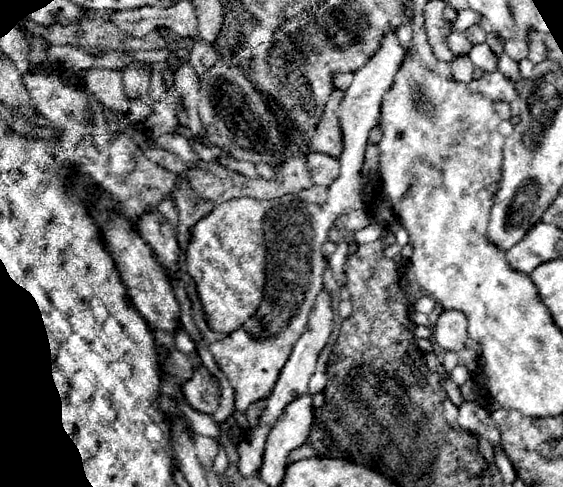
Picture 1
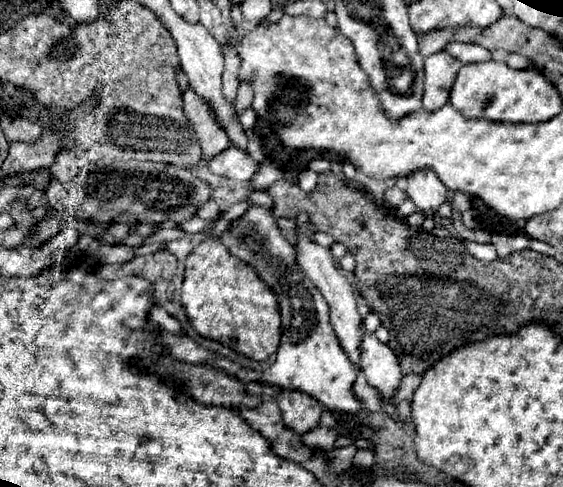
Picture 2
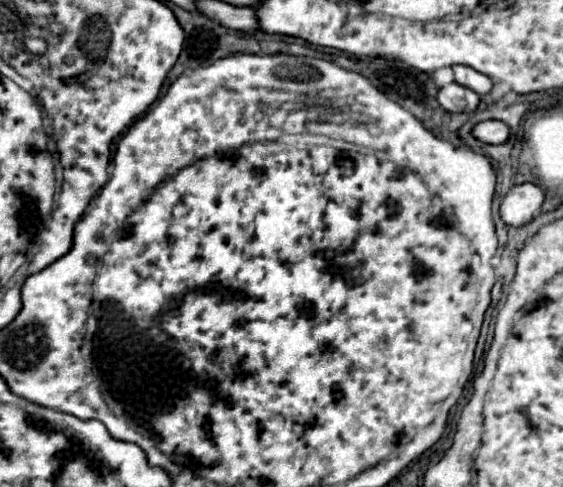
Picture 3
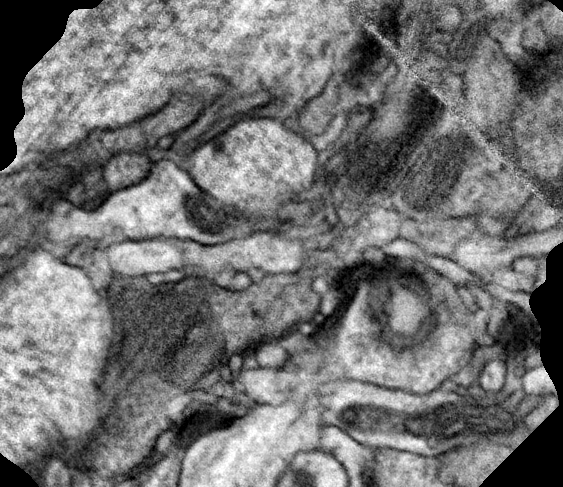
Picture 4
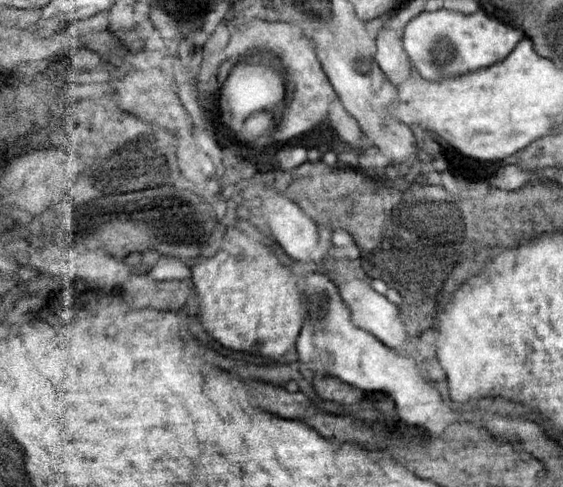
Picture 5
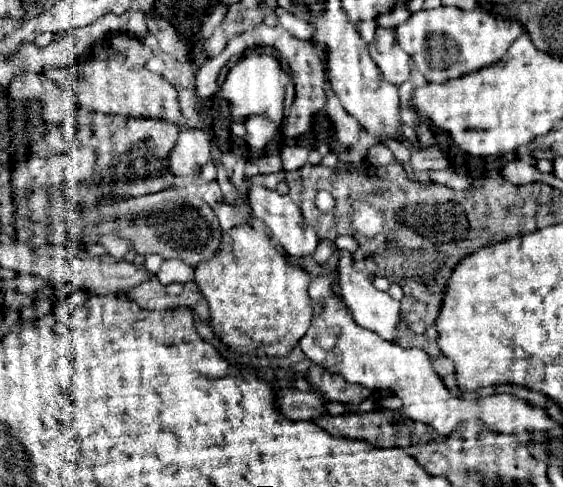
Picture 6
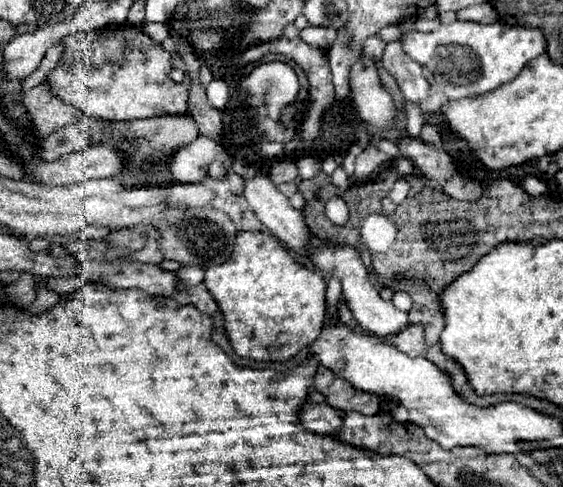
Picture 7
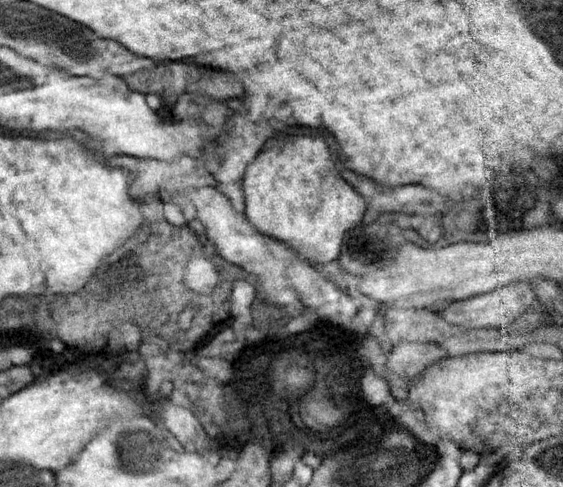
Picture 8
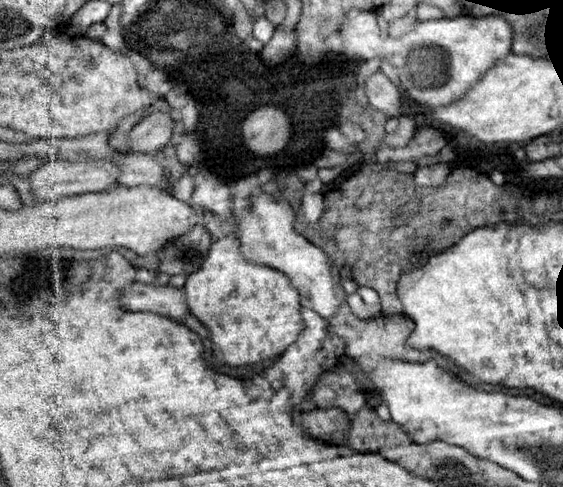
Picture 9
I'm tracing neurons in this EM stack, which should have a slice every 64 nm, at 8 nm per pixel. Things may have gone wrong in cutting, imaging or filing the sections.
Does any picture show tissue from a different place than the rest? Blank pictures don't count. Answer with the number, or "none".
3

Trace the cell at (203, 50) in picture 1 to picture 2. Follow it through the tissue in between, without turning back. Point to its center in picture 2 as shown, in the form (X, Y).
(65, 169)

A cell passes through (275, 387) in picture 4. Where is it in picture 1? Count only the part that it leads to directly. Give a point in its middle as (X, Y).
(450, 334)

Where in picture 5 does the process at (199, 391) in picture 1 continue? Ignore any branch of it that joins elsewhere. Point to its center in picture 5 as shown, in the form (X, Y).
(329, 388)

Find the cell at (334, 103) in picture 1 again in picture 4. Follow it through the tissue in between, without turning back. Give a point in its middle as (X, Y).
(439, 236)

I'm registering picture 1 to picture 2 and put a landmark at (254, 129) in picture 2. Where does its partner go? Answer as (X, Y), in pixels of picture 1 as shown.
(371, 156)

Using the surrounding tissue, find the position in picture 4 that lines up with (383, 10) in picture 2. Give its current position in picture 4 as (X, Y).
(434, 435)

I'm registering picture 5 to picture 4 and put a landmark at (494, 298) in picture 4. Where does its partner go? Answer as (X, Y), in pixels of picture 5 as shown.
(177, 41)

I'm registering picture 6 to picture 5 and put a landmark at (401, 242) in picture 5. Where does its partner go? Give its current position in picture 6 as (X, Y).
(404, 241)

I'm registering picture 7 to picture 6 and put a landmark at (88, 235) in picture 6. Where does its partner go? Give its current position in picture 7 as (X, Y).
(99, 240)

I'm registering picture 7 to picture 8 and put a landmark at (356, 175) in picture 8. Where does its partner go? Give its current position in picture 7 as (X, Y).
(210, 311)

